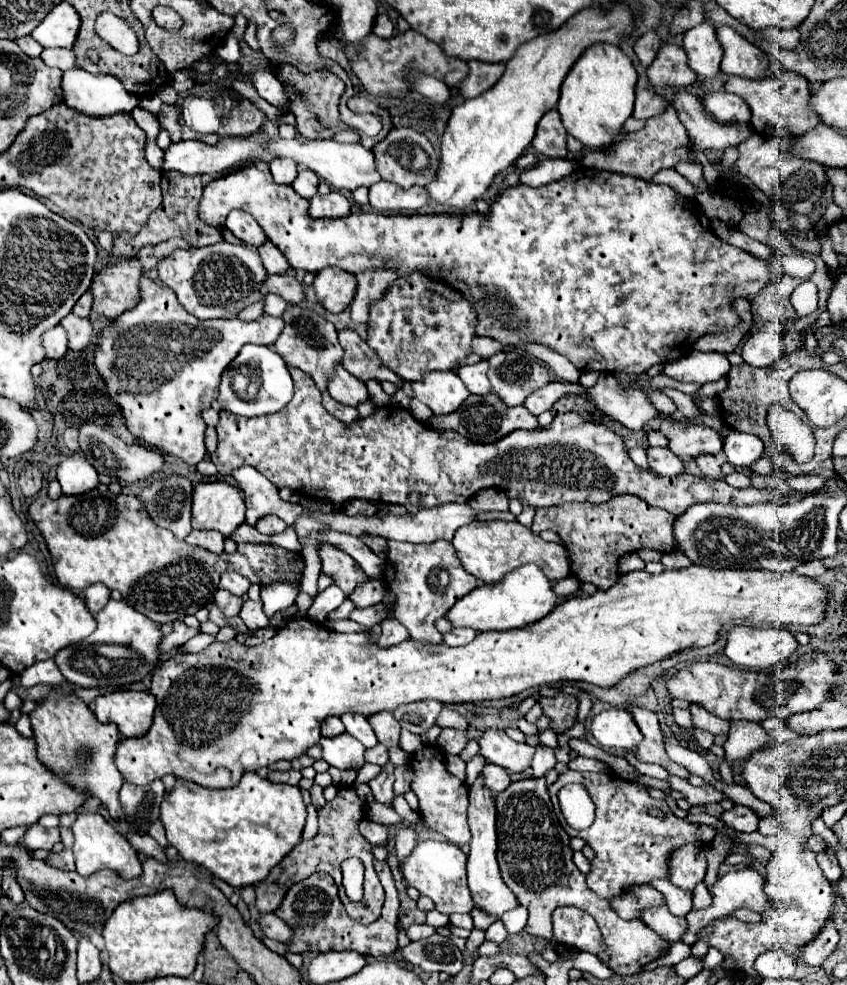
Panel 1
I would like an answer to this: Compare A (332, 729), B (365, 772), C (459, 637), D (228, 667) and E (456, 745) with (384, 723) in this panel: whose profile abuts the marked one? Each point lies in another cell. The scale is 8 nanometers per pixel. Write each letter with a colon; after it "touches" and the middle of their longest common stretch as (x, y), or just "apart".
A: apart
B: apart
C: apart
D: touches (379, 712)
E: apart

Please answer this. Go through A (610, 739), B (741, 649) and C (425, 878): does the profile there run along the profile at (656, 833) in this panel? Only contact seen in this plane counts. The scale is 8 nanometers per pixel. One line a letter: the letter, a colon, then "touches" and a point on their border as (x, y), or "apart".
A: apart
B: apart
C: apart

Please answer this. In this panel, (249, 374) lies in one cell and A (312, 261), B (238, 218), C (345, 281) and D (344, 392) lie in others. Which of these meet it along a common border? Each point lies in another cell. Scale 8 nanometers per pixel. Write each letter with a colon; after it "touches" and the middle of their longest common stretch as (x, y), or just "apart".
A: apart
B: apart
C: apart
D: apart

